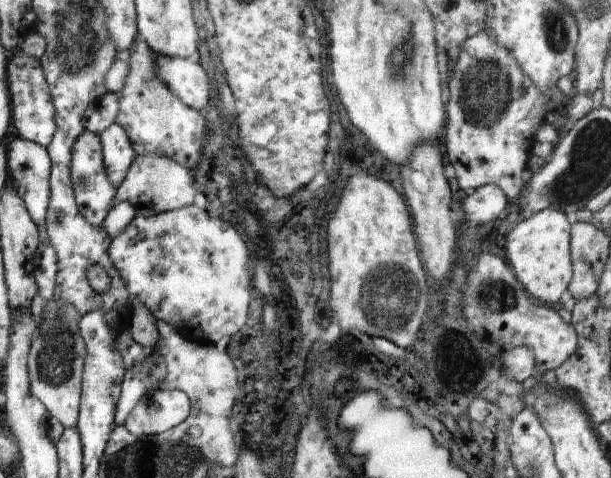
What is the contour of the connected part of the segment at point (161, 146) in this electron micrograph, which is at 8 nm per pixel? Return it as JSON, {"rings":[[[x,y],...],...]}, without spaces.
{"rings":[[[139,36],[134,41],[129,53],[129,73],[126,77],[125,85],[118,93],[119,111],[116,115],[115,123],[119,124],[128,135],[136,155],[152,153],[154,155],[167,156],[190,171],[190,168],[194,168],[201,159],[202,149],[206,143],[207,116],[201,114],[201,111],[185,105],[182,100],[168,90],[168,87],[157,74],[154,59],[156,54],[154,54],[142,37]]]}

